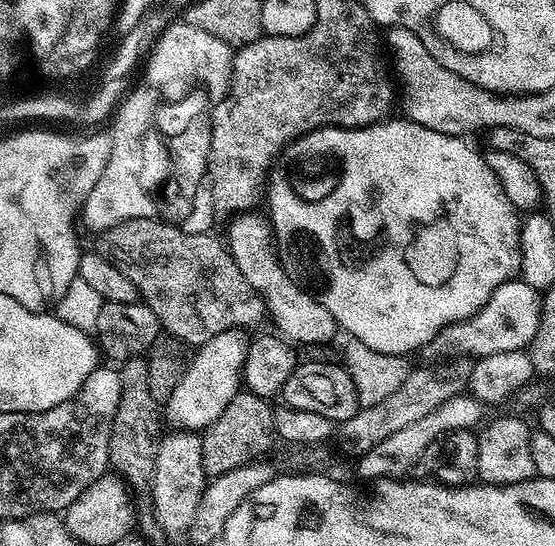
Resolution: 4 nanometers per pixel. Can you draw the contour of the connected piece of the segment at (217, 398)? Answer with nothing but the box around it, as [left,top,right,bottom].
[165,329,249,433]

